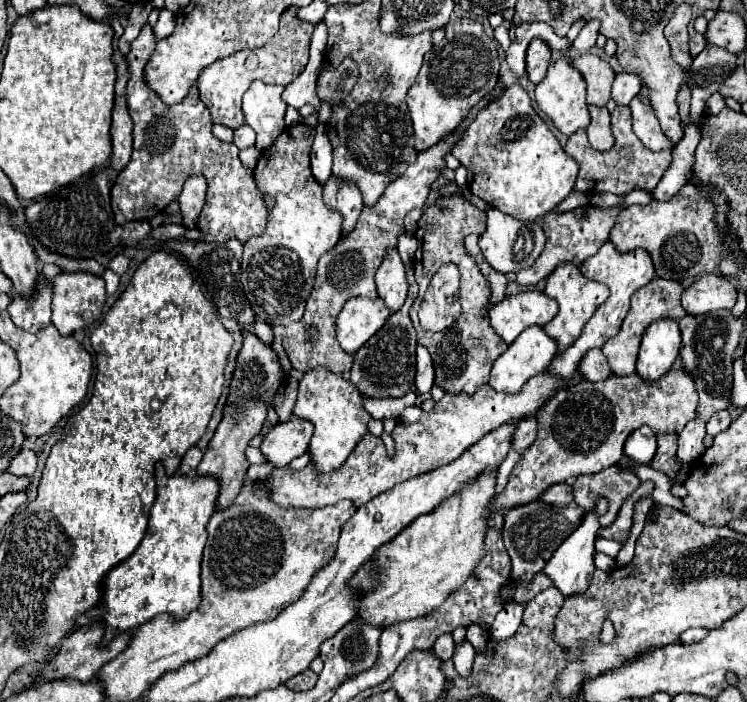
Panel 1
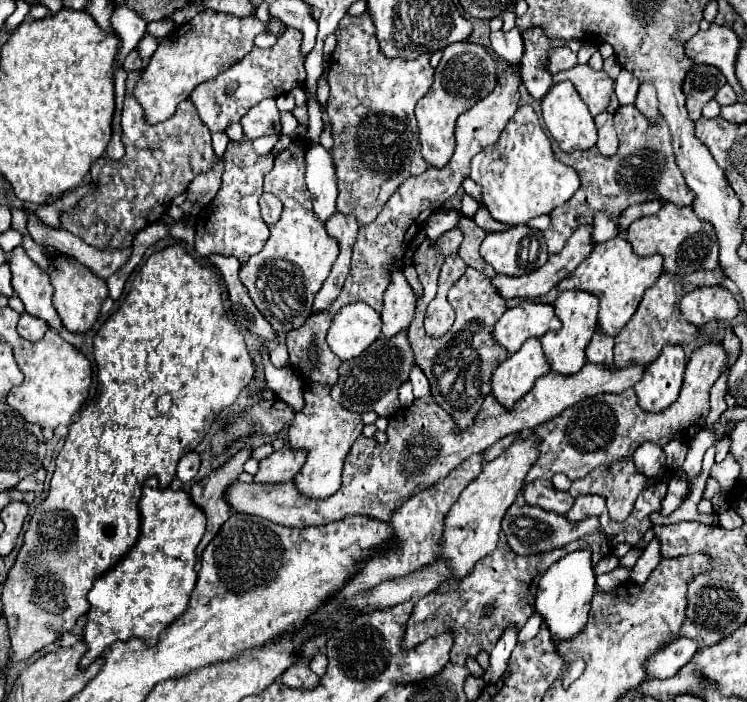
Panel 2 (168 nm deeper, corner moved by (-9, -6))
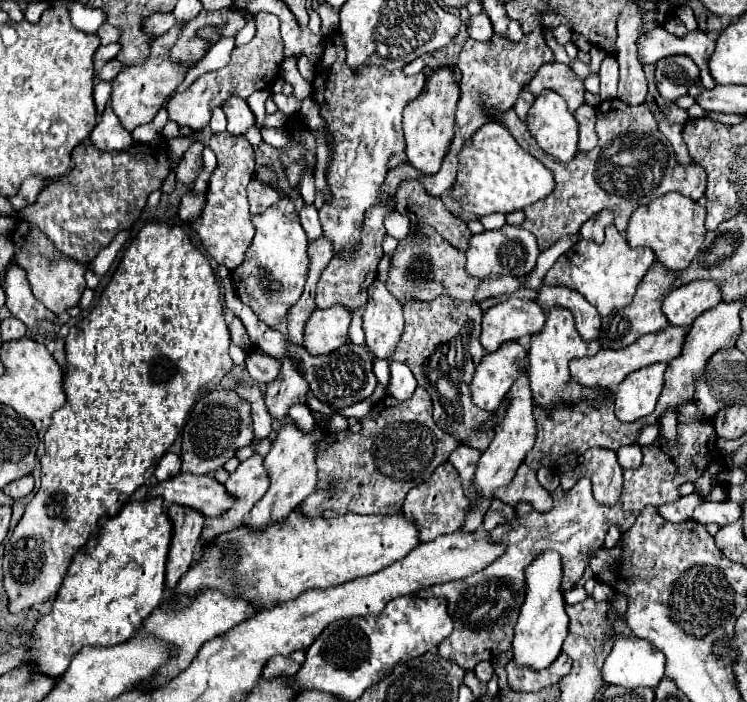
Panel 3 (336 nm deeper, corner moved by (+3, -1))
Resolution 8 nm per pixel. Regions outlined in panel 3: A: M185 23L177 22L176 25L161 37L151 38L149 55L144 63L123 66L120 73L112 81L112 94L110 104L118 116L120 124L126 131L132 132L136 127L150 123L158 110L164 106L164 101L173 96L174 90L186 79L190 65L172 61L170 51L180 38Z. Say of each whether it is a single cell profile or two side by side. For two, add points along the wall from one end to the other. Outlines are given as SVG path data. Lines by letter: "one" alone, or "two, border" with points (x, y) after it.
A: one

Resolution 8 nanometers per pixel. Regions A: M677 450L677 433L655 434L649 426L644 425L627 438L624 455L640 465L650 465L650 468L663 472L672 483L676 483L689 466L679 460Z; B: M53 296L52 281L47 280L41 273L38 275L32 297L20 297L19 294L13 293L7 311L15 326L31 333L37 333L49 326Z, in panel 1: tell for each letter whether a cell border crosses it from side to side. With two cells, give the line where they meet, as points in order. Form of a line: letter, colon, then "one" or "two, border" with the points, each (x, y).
A: two, border (656, 434), (657, 445), (650, 464)
B: one

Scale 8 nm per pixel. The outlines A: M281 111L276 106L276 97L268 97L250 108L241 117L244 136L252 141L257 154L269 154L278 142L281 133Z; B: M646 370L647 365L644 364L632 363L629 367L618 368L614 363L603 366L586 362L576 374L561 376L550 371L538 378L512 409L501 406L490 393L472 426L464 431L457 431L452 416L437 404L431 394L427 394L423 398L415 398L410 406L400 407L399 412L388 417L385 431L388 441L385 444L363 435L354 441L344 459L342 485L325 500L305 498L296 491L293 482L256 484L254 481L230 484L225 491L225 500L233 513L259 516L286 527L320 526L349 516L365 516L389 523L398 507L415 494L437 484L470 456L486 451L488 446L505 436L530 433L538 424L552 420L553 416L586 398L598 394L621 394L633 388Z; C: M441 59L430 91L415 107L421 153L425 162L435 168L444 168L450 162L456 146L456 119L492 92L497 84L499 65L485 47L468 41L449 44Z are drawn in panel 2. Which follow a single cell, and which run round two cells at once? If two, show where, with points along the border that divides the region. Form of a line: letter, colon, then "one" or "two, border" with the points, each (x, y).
A: two, border (279, 134), (261, 135), (252, 141)
B: one
C: one

